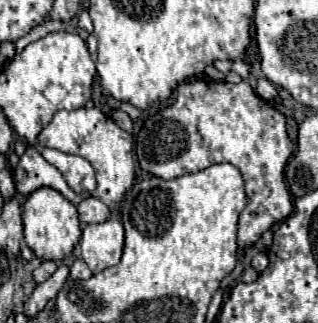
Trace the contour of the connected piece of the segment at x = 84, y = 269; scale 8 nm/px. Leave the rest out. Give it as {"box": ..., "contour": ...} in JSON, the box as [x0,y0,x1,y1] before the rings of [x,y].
{"box":[70,258,92,280],"contour":[[[76,258],[72,264],[70,264],[70,278],[72,280],[86,280],[86,278],[90,278],[92,276],[92,272],[90,272],[90,268],[86,266],[86,262],[82,260],[82,258]]]}

